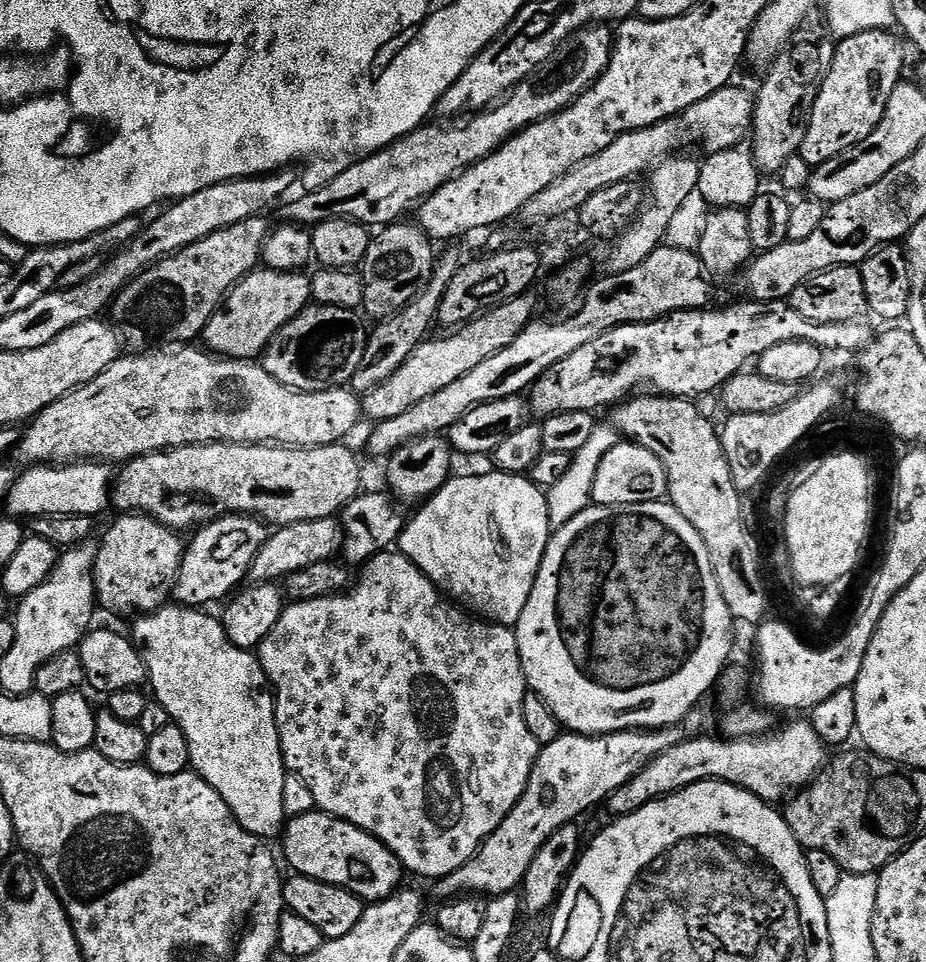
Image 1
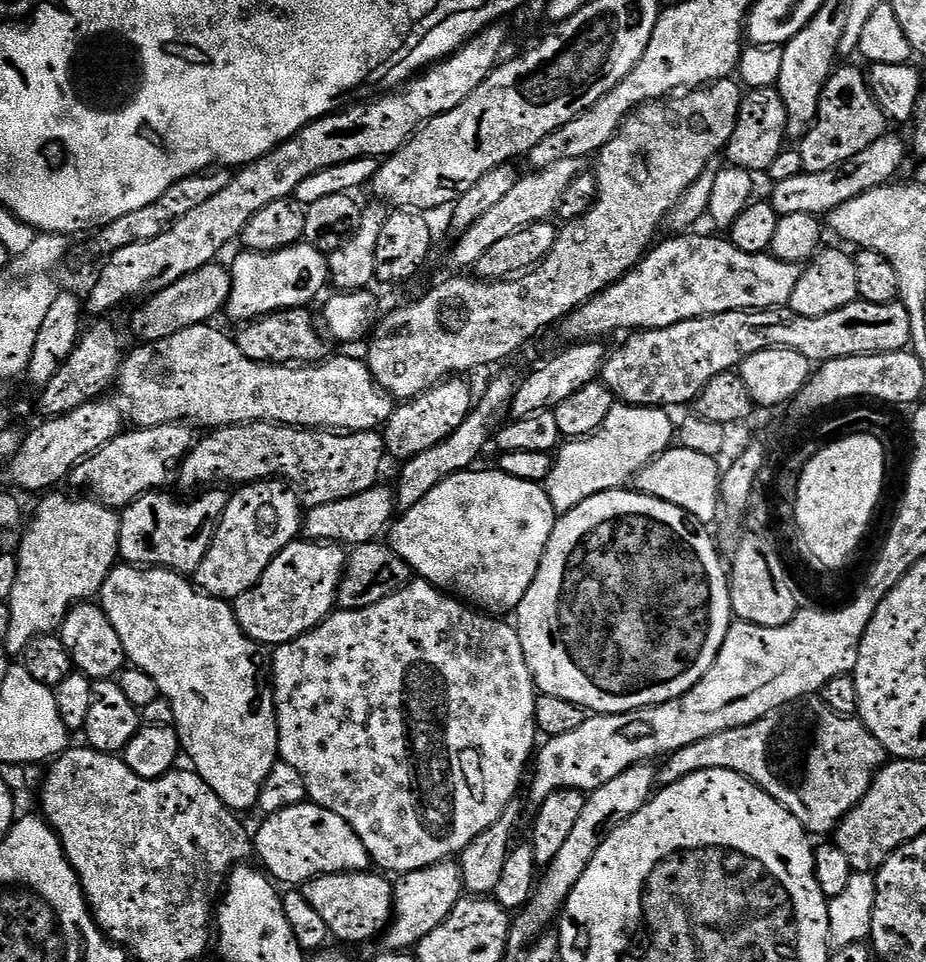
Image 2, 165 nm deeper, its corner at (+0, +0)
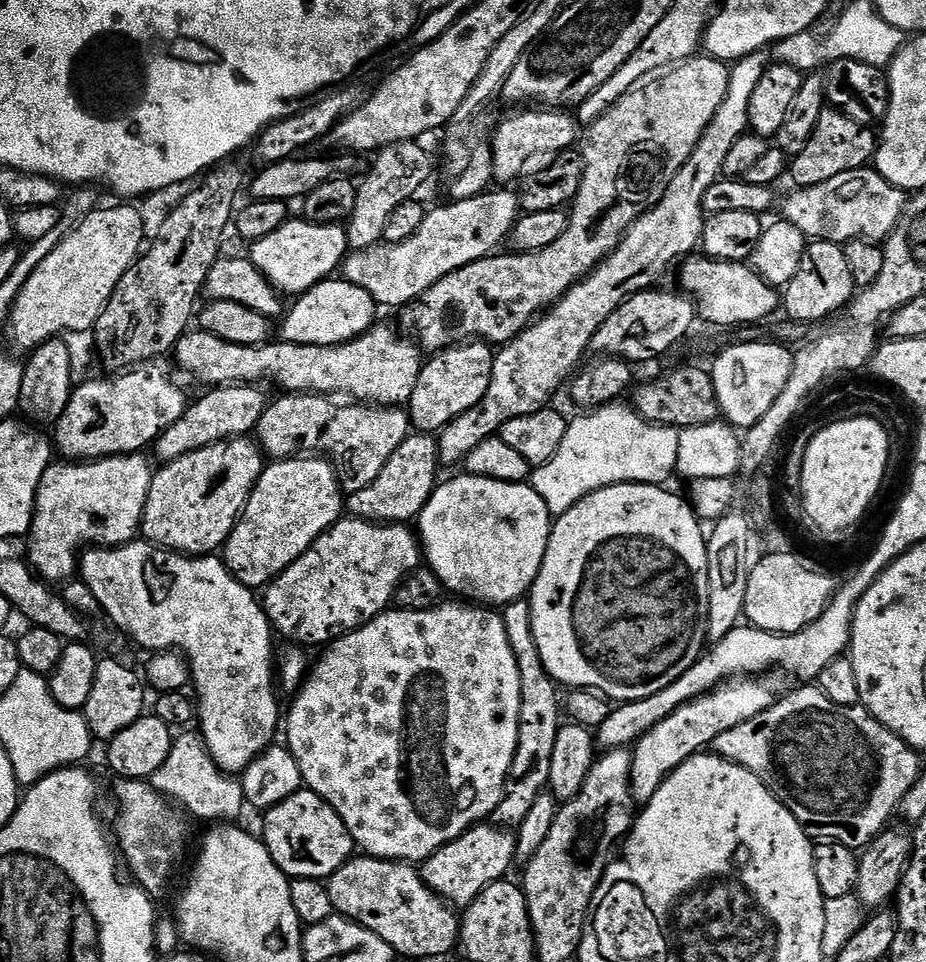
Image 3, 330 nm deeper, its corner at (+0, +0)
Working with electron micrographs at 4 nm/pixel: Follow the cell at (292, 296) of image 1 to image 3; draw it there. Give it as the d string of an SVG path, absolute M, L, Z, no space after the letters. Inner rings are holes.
M290 218L282 226L278 226L274 234L266 234L266 238L251 241L250 248L252 248L250 259L254 262L254 266L262 270L262 274L275 286L277 292L281 294L289 292L292 298L309 291L315 284L329 279L335 273L332 271L335 268L337 271L343 265L344 258L350 251L348 230L344 224L311 224L310 221L303 218L297 218L297 220Z

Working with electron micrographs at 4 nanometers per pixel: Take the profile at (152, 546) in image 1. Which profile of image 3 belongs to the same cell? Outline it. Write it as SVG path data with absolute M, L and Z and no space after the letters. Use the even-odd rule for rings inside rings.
M234 436L231 440L214 442L202 450L194 450L190 454L182 454L177 460L167 461L152 474L150 494L140 523L143 539L158 548L190 556L219 553L240 521L246 502L265 467L266 457L259 443L248 436Z

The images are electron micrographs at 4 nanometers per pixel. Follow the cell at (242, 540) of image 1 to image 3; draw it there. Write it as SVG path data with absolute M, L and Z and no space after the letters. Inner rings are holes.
M308 454L303 458L278 460L269 463L258 478L254 490L240 515L240 521L234 526L230 538L224 543L222 559L232 572L232 577L253 590L263 589L282 570L289 568L321 534L341 519L346 508L346 496L340 487L336 469L327 459Z

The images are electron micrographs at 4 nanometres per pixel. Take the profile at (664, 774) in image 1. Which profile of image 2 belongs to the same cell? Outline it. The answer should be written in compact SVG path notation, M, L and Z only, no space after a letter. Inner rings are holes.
M805 698L803 700L795 700L781 708L775 708L770 714L766 714L762 718L758 718L754 722L750 722L746 726L738 726L730 730L722 730L722 734L710 734L710 738L702 738L702 742L690 742L690 746L682 746L682 750L670 753L663 761L664 765L659 765L658 780L661 785L667 786L674 782L682 782L682 778L690 778L690 774L698 774L702 770L730 770L742 774L748 780L752 780L766 794L770 794L770 798L774 798L786 810L790 810L790 814L794 814L794 818L798 818L798 822L804 827L805 832L815 834L817 832L820 838L824 838L827 834L835 833L839 826L846 818L846 814L850 814L850 810L854 810L854 806L858 806L858 802L862 802L862 798L870 790L872 780L876 777L877 772L884 767L886 763L886 753L883 746L878 742L878 738L874 738L874 734L870 734L870 730L864 725L859 718L849 718L839 716L834 710L830 710L830 706L826 706L823 700L819 698Z

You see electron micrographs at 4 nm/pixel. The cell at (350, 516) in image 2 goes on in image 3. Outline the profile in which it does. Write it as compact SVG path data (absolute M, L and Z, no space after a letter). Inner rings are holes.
M409 434L402 446L390 454L390 462L382 466L382 474L378 474L370 486L347 493L347 515L357 520L371 520L374 524L408 524L415 521L436 489L436 471L441 471L441 468L437 437L432 434Z

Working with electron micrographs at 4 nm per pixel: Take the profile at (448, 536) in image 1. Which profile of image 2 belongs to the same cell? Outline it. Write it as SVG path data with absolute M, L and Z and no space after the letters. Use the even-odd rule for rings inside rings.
M493 470L493 472L476 471L455 472L453 476L446 477L441 484L434 486L434 490L430 490L430 494L426 494L426 498L422 498L422 502L418 502L418 506L407 509L403 513L404 517L401 515L391 525L390 537L392 536L392 540L390 539L390 547L410 565L413 573L419 579L428 581L429 584L440 589L441 592L455 593L459 599L467 602L471 607L483 610L488 614L512 614L515 613L516 607L522 602L522 598L526 598L526 590L530 590L530 586L538 574L538 566L542 562L544 547L550 542L550 534L556 525L558 513L554 510L547 491L541 485L534 482L522 482L522 478L514 478L510 474L499 470Z

